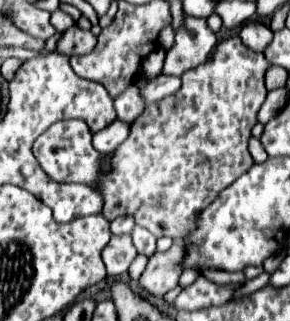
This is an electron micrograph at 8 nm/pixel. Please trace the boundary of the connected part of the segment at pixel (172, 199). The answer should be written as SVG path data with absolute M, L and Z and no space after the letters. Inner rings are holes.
M226 37L218 41L206 65L182 73L182 87L172 97L166 97L158 105L148 105L144 113L130 123L128 139L120 143L114 153L98 153L92 147L88 125L78 119L54 123L36 139L32 153L52 181L94 185L94 189L102 193L102 215L108 221L122 215L134 217L136 225L148 229L154 237L170 237L180 243L186 239L186 233L194 229L194 217L198 217L198 213L202 213L202 209L206 209L226 185L234 183L246 173L246 169L250 169L250 165L254 165L248 151L248 139L250 129L256 123L256 113L268 93L264 87L264 73L268 67L264 55L248 49L240 37ZM106 163L110 165L108 171L104 171Z

